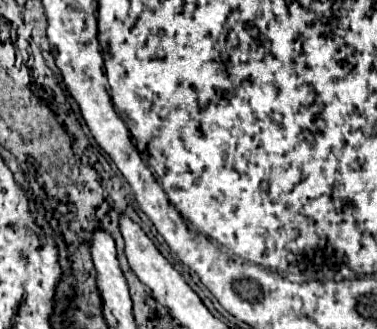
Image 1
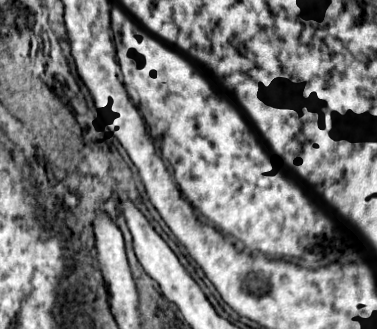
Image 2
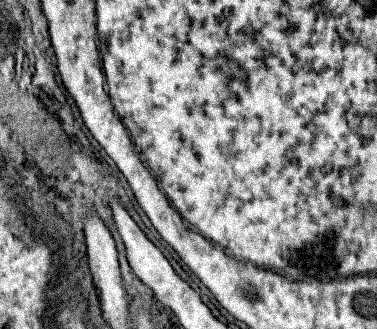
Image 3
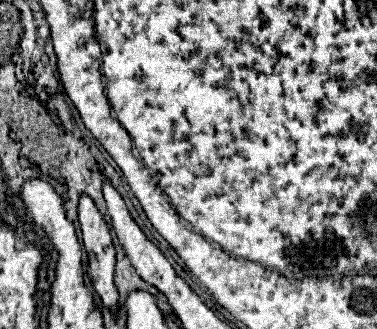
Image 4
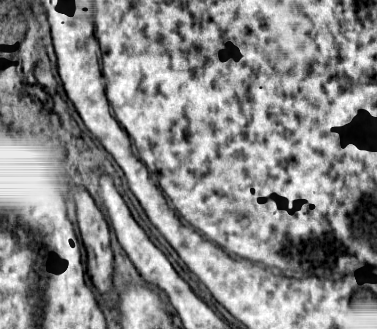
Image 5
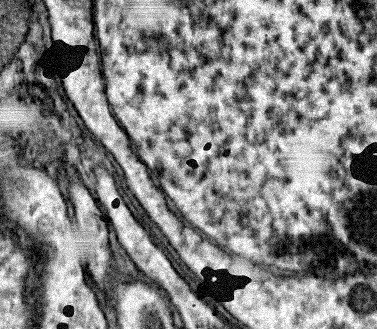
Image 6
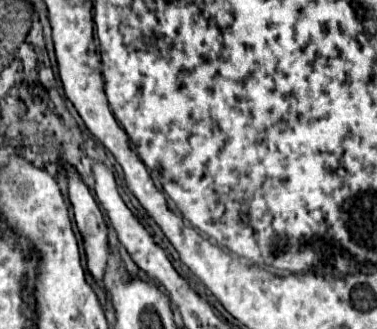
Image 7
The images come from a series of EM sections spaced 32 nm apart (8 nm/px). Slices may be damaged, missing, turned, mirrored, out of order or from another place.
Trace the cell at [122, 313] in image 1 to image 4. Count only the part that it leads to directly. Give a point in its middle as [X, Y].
[102, 251]

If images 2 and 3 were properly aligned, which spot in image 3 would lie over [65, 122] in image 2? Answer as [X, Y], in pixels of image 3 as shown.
[54, 131]

